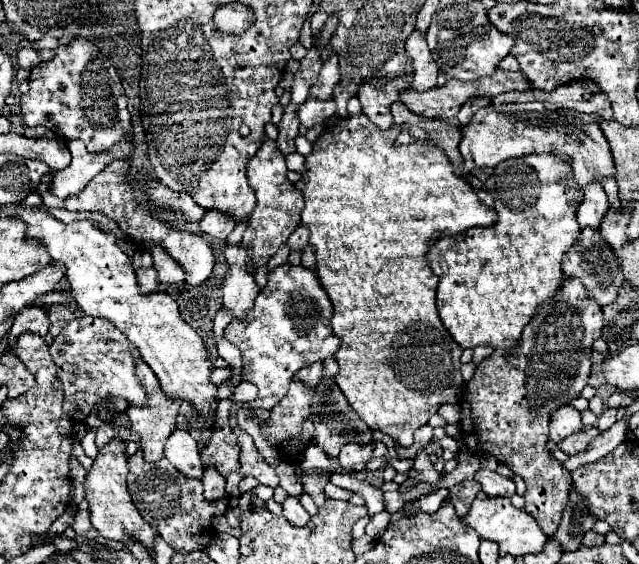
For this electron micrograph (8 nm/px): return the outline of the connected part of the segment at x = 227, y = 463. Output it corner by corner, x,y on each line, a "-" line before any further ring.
232,400
218,402
215,429
213,429
211,441
200,454
201,461
205,463
209,459
215,459
215,466
221,475
227,475
231,471
239,471
239,453
241,447
237,443
235,433
229,425
230,409
235,403

